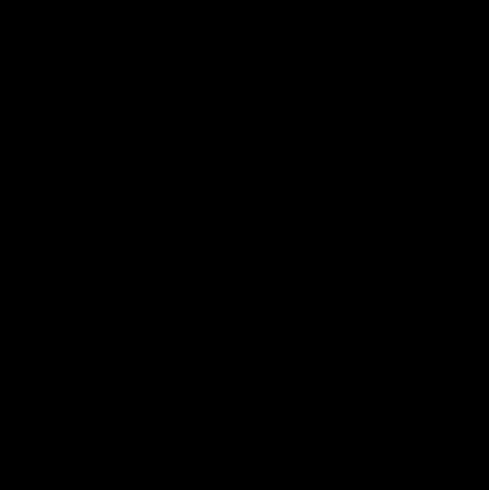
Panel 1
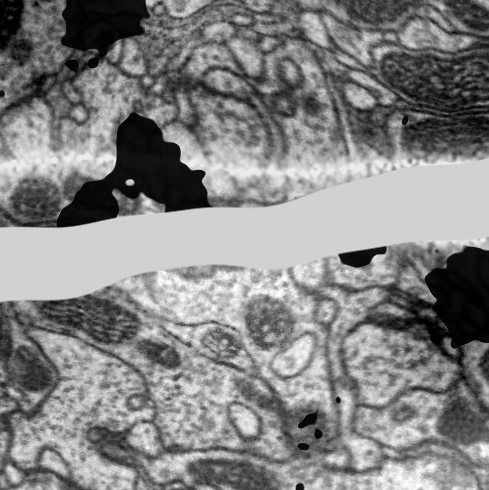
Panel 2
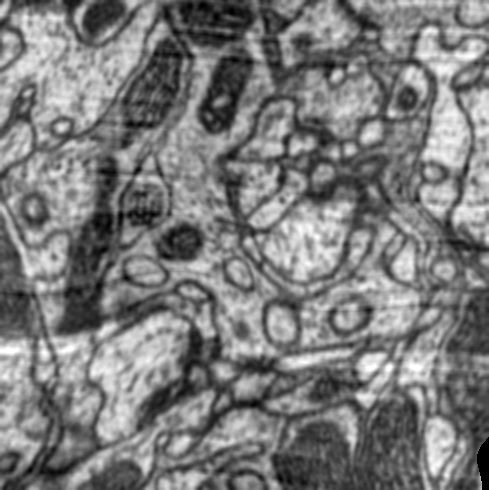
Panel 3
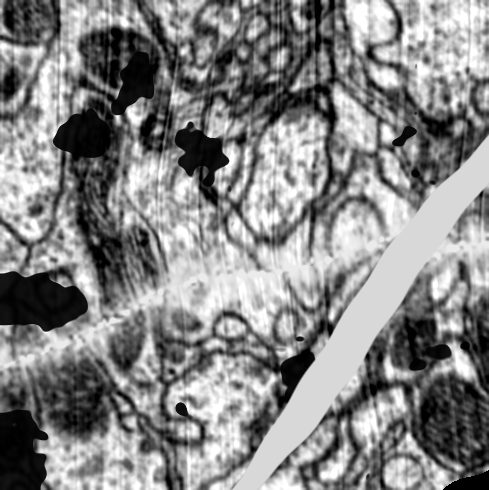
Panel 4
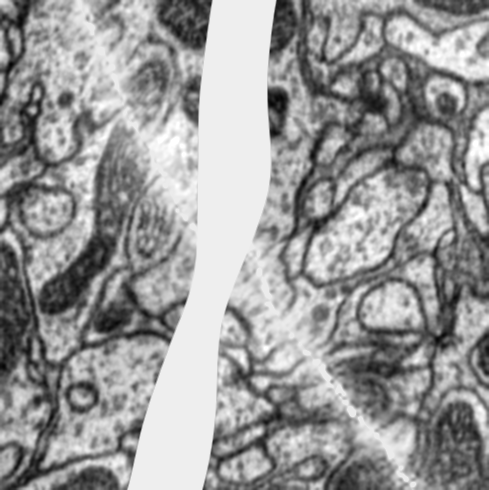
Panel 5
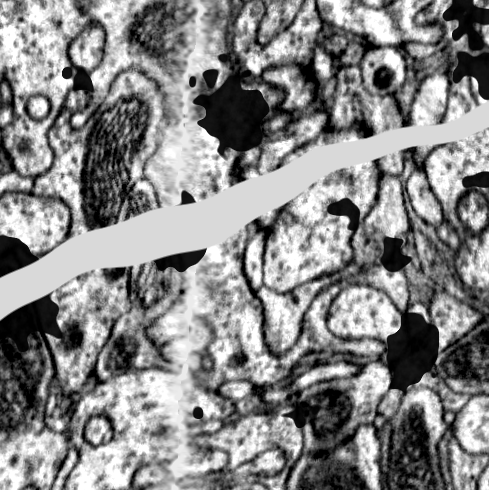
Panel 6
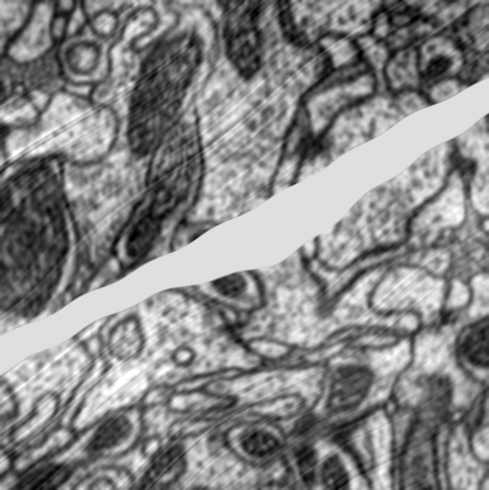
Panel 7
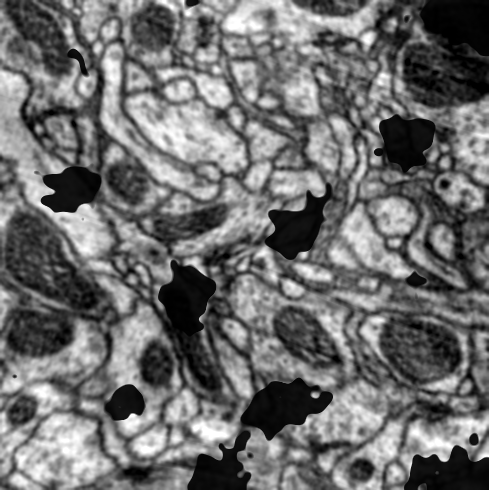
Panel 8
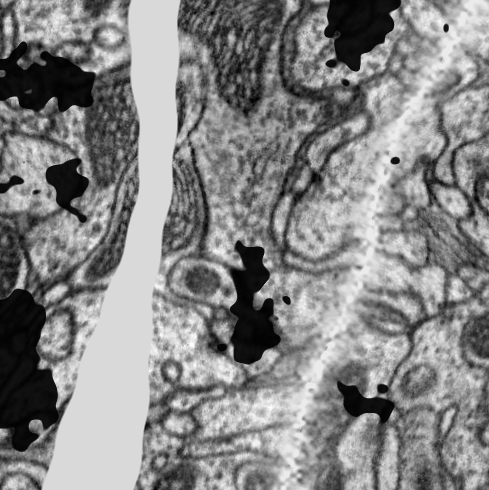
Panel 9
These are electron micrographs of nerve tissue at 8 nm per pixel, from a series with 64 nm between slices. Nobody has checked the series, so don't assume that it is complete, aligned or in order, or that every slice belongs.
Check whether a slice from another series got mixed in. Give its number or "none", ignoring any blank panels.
8

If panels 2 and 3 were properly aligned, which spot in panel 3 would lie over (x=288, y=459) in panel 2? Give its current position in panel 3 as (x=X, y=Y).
(x=32, y=308)

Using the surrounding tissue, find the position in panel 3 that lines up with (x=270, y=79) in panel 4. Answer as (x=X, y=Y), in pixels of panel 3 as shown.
(x=338, y=137)

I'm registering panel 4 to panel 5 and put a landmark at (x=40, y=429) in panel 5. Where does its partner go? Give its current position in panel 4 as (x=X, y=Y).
(x=162, y=471)

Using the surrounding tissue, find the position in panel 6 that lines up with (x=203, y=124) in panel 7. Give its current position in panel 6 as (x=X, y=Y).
(x=159, y=187)

